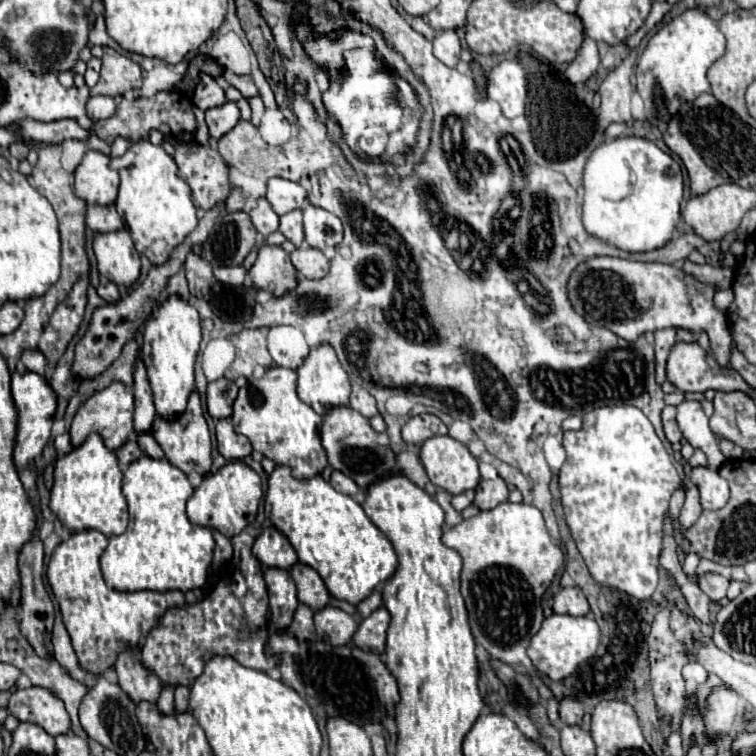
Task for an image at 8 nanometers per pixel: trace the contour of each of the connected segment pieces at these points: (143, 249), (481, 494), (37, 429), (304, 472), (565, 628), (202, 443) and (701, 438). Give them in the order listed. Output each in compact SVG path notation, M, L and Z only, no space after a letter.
M138 140L126 150L126 154L110 158L110 168L120 176L116 210L124 216L134 248L144 254L152 266L164 264L170 252L196 228L198 218L190 186L178 176L174 158L168 156L162 146L154 146L148 140Z
M496 478L496 480L482 480L476 488L476 498L474 498L474 504L480 508L480 510L492 510L496 508L498 504L506 502L508 500L508 486L502 478Z
M26 370L24 374L14 372L12 374L12 396L18 410L18 434L16 434L16 448L14 448L14 464L18 470L22 470L26 464L32 464L44 450L44 446L50 440L50 430L58 406L58 396L48 384L48 380L32 370Z
M268 368L260 380L248 380L234 402L234 430L252 442L252 448L262 452L276 464L290 466L294 476L316 476L326 468L326 452L320 442L322 416L304 404L296 394L296 372L290 368Z
M552 614L542 622L536 636L532 636L528 646L528 656L540 674L548 676L550 680L564 680L578 668L580 662L594 656L598 644L600 644L600 628L594 618Z
M198 392L190 394L188 400L188 408L184 414L180 414L174 420L164 420L164 418L156 418L152 424L152 434L156 438L156 442L160 444L160 448L164 450L166 460L180 468L184 474L190 472L198 472L198 474L208 474L210 466L212 466L212 440L210 440L210 432L208 432L208 424L204 420L204 412L202 412L202 404L200 404L200 396Z
M684 400L676 406L676 422L684 438L694 446L700 448L708 458L708 468L718 470L724 464L724 454L718 448L718 438L712 434L708 426L708 418L702 412L700 402Z

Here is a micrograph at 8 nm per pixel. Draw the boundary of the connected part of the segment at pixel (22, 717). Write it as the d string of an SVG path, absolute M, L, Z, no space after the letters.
M32 686L26 690L14 690L6 710L20 722L38 724L50 736L70 732L70 716L62 700L58 700L52 692L46 692L46 688Z

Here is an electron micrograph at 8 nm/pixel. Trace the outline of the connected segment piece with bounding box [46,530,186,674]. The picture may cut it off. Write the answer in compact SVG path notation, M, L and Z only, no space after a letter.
M76 532L66 542L56 546L46 570L50 588L62 612L64 626L72 638L78 664L90 674L102 674L112 668L120 652L140 646L166 610L182 608L186 604L180 590L116 592L108 588L100 572L100 556L106 544L108 540L102 532Z

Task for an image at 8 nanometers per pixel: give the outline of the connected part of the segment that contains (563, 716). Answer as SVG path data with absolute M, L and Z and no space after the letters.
M564 698L560 702L560 720L570 724L570 726L578 726L582 724L582 716L584 716L584 706L578 700L572 698Z

